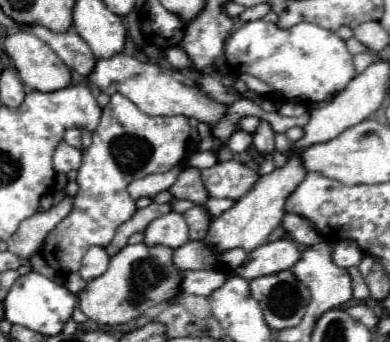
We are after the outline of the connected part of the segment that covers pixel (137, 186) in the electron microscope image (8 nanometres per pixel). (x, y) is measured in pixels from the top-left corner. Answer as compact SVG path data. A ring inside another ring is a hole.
M174 167L166 173L158 173L158 175L146 175L142 179L134 179L128 185L128 193L132 199L140 199L140 197L154 197L160 191L166 191L172 187L172 183L176 181L180 173L180 167Z

